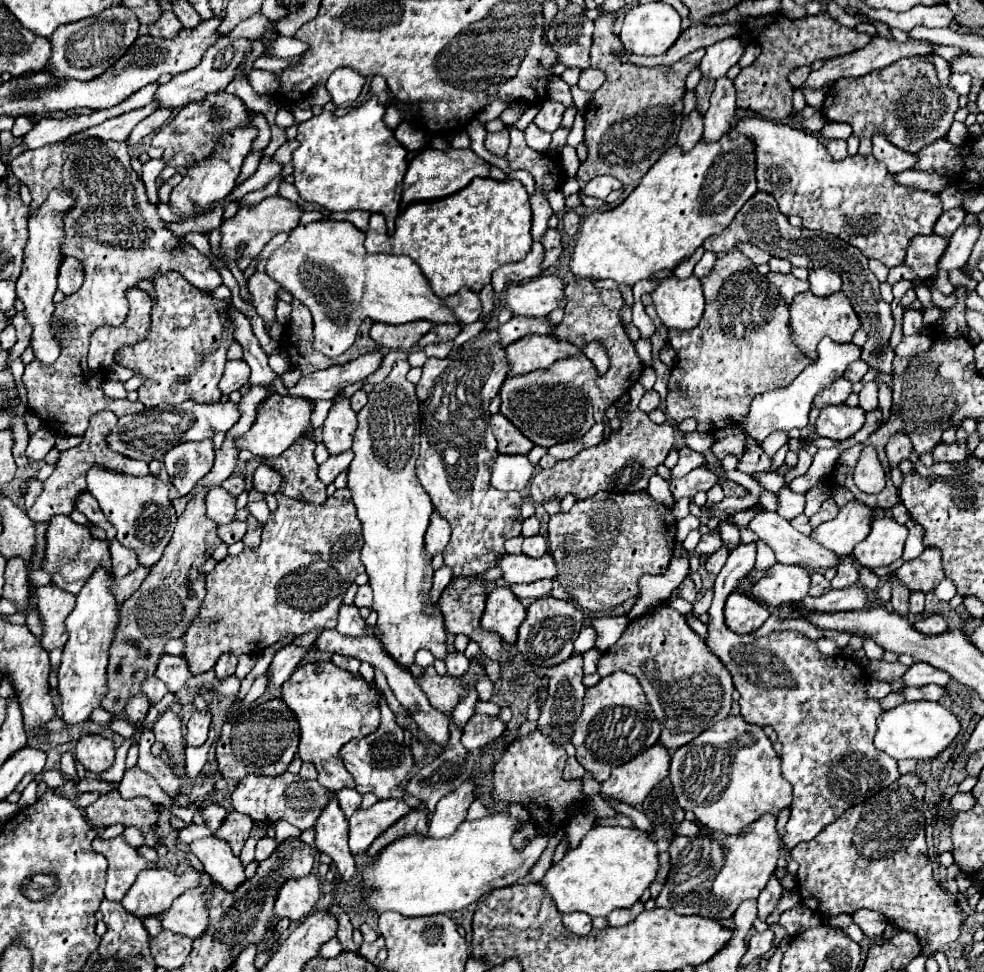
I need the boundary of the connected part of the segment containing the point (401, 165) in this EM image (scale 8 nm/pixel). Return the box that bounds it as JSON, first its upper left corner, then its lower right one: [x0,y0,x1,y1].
[292,98,406,234]

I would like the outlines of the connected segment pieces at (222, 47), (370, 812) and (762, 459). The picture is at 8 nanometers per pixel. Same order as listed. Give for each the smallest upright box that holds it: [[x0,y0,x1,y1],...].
[[154,36,252,112],[350,800,410,854],[738,444,772,474]]

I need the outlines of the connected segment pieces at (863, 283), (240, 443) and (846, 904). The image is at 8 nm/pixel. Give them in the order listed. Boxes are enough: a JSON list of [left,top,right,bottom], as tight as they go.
[[702,192,894,386],[234,394,312,458],[790,774,962,954]]

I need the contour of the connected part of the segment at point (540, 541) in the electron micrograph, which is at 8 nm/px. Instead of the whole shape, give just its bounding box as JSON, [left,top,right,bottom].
[522,534,548,558]

